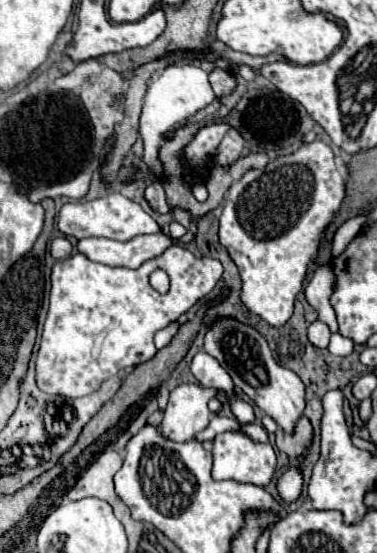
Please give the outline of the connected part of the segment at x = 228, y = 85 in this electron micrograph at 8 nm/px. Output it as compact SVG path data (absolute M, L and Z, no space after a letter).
M215 66L209 72L209 84L211 84L215 96L223 98L223 96L229 96L237 88L237 78L229 70Z

